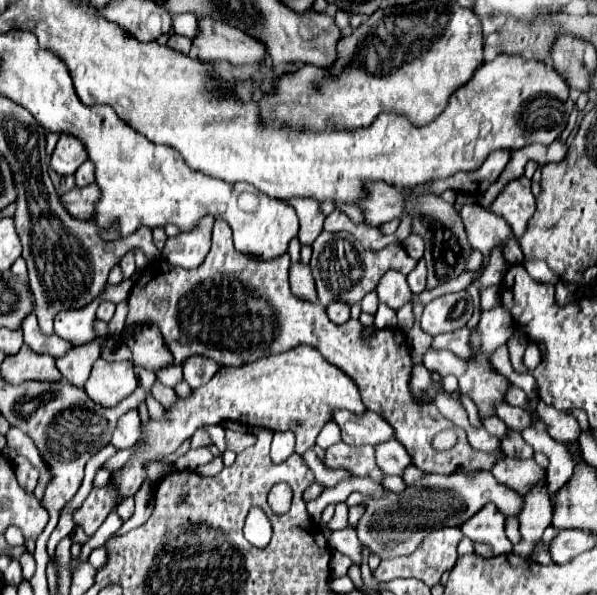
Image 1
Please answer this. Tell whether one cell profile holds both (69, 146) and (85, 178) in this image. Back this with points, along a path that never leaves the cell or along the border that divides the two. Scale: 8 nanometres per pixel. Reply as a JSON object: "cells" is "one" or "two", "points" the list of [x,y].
{"cells":"two","points":[[74,174],[75,171],[77,171],[77,169],[88,158]]}

